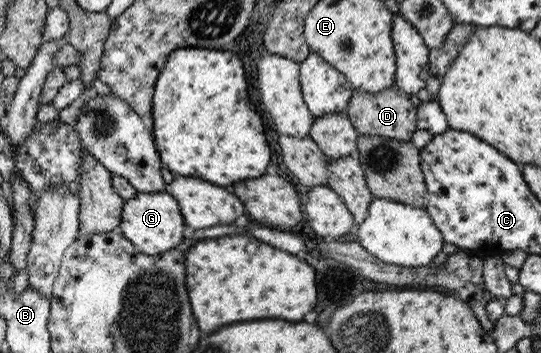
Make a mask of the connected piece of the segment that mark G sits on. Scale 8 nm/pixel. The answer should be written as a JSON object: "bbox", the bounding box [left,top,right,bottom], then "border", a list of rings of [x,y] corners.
{"bbox":[117,192,185,255],"border":[[[167,192],[139,193],[124,200],[117,227],[120,234],[133,244],[140,254],[157,255],[173,249],[184,237],[185,225],[177,202]]]}

